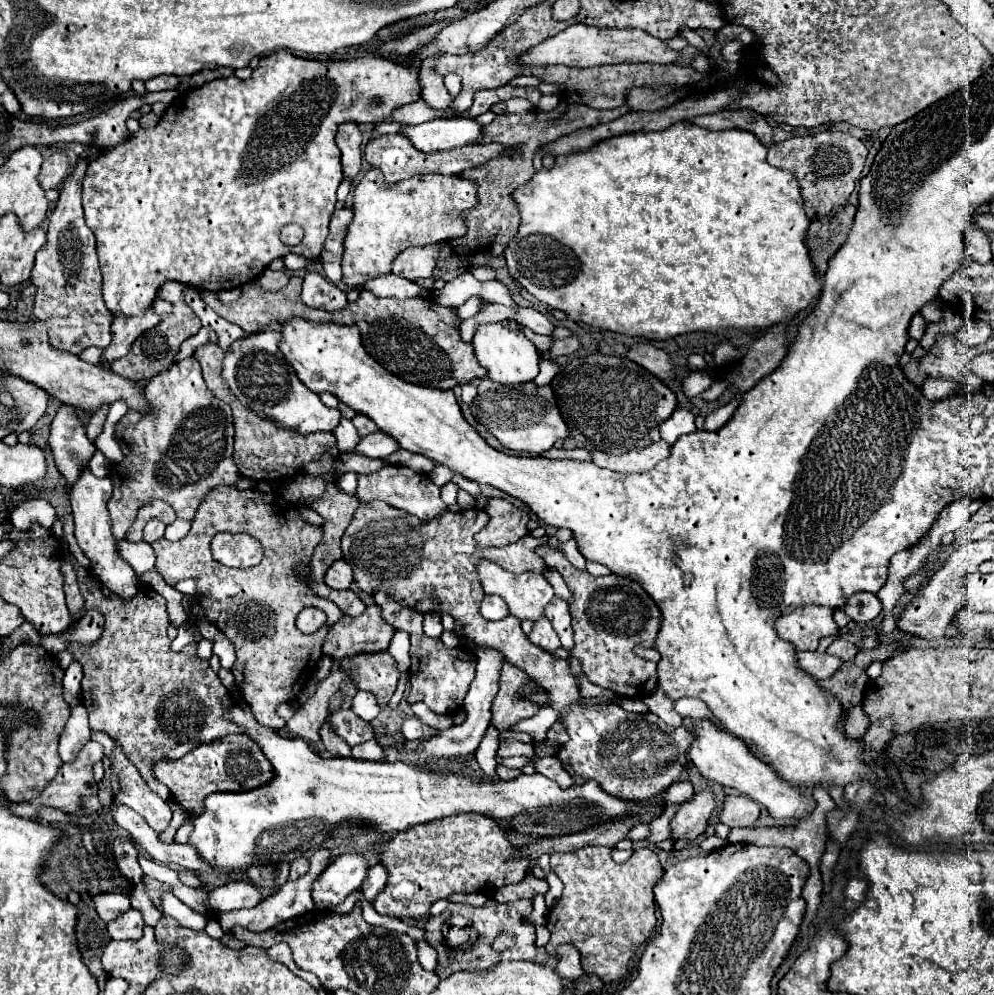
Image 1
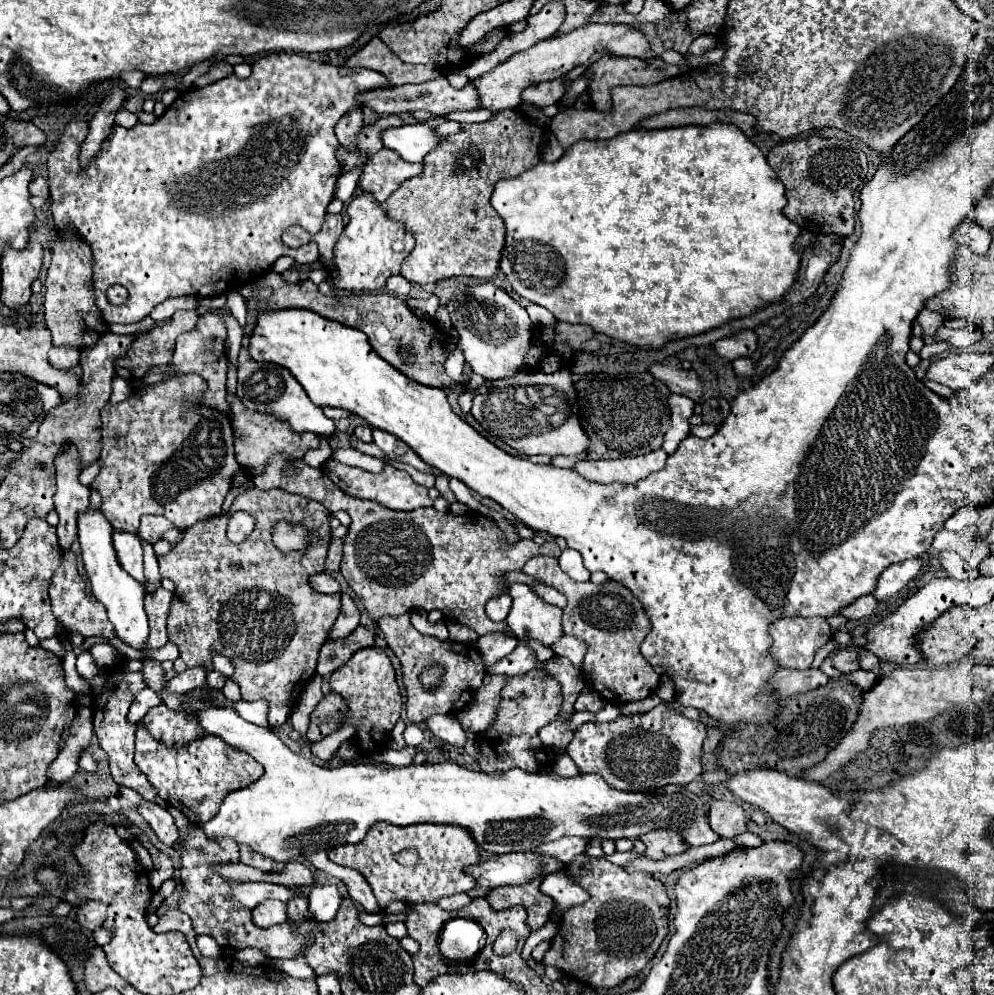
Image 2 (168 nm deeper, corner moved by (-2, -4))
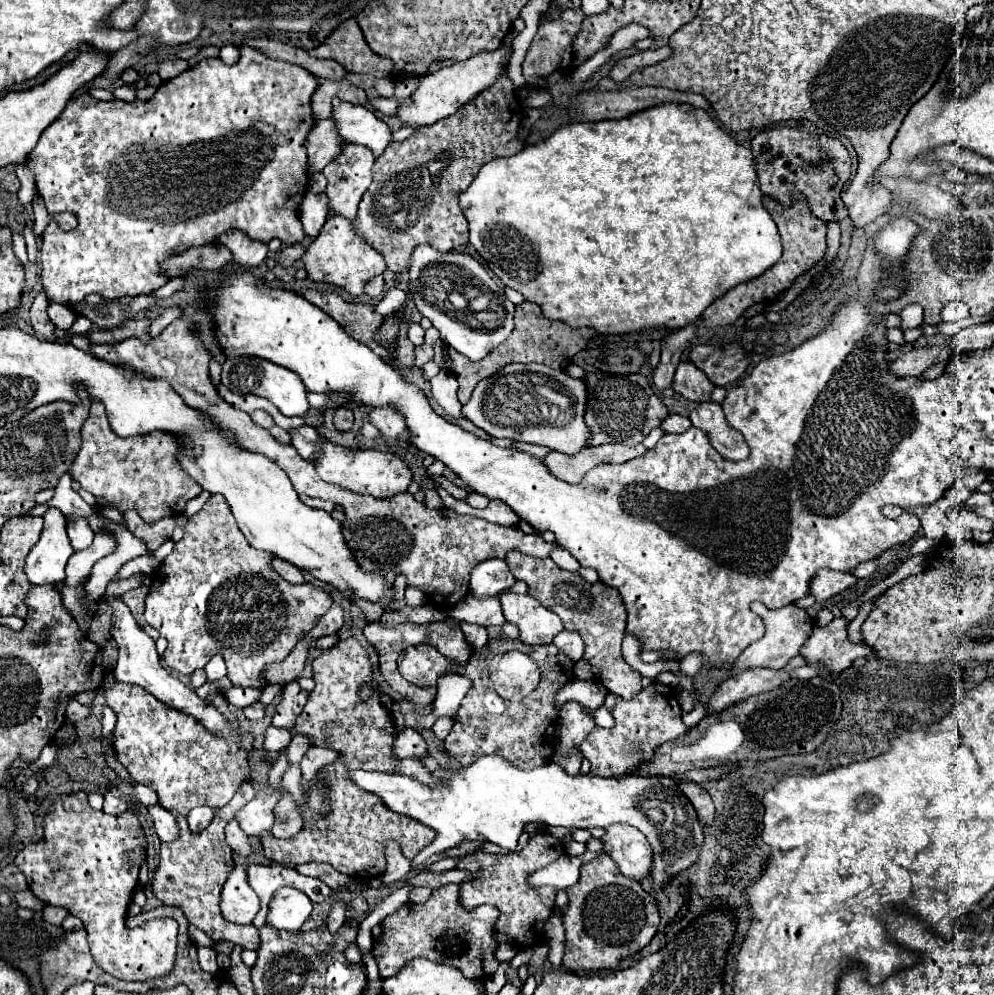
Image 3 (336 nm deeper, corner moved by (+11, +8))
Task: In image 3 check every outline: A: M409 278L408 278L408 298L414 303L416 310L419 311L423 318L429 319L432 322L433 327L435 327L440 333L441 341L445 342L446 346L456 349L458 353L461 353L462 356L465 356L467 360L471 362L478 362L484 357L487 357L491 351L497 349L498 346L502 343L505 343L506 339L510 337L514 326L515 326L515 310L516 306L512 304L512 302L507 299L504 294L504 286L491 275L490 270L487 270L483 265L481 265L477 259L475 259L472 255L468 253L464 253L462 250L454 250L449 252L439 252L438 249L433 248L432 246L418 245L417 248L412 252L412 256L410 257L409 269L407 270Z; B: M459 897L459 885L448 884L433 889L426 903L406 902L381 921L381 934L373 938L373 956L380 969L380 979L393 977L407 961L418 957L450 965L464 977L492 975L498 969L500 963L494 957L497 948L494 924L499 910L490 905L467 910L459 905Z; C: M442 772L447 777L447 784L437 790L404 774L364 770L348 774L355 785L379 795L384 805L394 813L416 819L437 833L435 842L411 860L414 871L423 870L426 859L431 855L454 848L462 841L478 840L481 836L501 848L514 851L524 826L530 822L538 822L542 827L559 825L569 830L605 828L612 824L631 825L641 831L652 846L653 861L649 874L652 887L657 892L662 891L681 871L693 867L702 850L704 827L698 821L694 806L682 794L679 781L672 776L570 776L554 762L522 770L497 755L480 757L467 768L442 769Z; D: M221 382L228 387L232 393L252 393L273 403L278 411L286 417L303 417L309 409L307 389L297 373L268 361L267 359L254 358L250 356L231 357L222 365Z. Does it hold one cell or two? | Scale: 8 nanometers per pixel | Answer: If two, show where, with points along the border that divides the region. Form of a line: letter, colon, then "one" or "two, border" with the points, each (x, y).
A: one
B: one
C: one
D: one

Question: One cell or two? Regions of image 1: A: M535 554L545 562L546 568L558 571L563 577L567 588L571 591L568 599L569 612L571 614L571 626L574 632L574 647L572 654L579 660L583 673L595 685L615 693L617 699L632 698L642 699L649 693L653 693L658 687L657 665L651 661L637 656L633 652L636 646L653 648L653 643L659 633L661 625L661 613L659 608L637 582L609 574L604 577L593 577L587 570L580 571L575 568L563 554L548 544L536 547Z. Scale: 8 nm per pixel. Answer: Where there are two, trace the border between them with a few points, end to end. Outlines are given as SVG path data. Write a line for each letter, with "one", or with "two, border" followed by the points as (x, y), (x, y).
A: one

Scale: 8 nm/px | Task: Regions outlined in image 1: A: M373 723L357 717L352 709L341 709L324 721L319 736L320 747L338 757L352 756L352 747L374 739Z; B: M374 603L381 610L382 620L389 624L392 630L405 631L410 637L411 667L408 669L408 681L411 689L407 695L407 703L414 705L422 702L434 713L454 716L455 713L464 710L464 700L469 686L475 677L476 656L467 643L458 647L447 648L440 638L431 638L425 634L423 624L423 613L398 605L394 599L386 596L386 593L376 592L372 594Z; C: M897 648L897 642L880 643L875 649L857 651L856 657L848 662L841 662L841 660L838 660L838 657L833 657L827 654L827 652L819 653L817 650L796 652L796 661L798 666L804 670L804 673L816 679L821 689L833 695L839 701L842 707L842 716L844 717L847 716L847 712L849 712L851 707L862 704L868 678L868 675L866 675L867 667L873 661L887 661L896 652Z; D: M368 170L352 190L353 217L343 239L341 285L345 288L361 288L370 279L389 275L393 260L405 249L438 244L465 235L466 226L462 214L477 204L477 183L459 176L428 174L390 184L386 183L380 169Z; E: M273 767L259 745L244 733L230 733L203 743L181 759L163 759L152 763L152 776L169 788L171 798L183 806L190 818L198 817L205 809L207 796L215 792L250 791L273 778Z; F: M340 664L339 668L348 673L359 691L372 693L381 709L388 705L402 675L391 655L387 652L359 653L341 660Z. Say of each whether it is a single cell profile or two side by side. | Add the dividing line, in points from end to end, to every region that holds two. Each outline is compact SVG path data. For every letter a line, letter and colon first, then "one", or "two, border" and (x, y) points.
A: two, border (329, 719), (330, 726), (351, 748)
B: one
C: two, border (842, 662), (830, 676), (817, 681)
D: one
E: one
F: one

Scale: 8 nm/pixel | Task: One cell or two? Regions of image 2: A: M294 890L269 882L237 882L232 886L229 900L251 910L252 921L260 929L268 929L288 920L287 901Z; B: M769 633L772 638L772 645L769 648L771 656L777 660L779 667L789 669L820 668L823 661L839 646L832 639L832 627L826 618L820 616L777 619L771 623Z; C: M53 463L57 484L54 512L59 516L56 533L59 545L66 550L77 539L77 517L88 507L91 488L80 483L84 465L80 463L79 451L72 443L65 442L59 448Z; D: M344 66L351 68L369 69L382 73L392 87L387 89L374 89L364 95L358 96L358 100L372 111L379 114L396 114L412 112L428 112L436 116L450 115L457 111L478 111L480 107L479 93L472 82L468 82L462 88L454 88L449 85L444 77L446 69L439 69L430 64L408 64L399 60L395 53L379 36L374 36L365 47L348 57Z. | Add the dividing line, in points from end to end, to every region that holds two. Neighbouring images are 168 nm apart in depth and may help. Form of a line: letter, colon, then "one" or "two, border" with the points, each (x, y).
A: two, border (286, 902), (278, 899), (265, 899), (251, 910)
B: two, border (831, 640), (828, 640), (814, 653), (811, 666)
C: one
D: two, border (443, 76), (430, 78), (420, 83), (392, 86)

